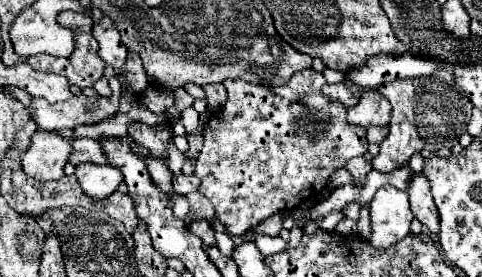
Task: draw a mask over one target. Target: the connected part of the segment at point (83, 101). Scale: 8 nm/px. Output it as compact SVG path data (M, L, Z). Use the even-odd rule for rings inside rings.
M111 77L109 84L112 97L102 99L90 99L86 95L80 95L72 97L70 101L50 105L42 97L32 97L28 105L28 115L44 131L64 131L74 129L80 123L104 121L106 117L116 115L121 95L121 85L116 77Z

